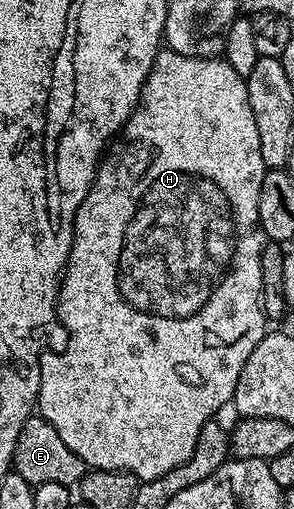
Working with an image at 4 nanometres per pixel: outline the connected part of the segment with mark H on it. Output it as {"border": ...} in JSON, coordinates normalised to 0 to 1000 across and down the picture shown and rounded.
{"border":[[[571,98],[537,102],[514,145],[480,179],[476,204],[446,224],[446,232],[418,246],[395,273],[357,293],[344,318],[330,324],[316,367],[303,371],[296,389],[282,389],[282,397],[255,420],[248,481],[235,493],[235,511],[221,519],[207,570],[194,578],[190,595],[194,629],[201,637],[211,637],[235,650],[235,670],[221,676],[221,692],[167,692],[167,688],[153,688],[139,694],[139,749],[133,750],[133,774],[126,776],[126,802],[133,804],[136,817],[160,829],[173,829],[173,837],[187,837],[201,861],[214,861],[214,868],[228,868],[235,882],[269,900],[282,900],[282,908],[306,921],[364,923],[367,927],[439,927],[466,937],[469,945],[490,947],[568,931],[568,923],[595,923],[595,916],[622,916],[622,908],[636,908],[636,900],[650,900],[650,892],[663,884],[663,868],[677,868],[677,845],[690,845],[701,829],[741,815],[738,807],[762,794],[776,796],[789,788],[799,774],[799,758],[813,750],[813,735],[827,735],[827,719],[840,711],[840,703],[854,703],[854,688],[867,688],[867,680],[881,680],[881,672],[908,656],[901,611],[888,599],[895,536],[881,532],[881,515],[908,477],[888,450],[888,438],[881,436],[881,365],[895,365],[895,350],[908,332],[895,318],[895,303],[881,303],[881,253],[867,248],[867,224],[854,224],[854,200],[847,198],[833,159],[837,151],[799,145],[799,138],[786,138],[786,130],[762,114],[731,110],[718,114],[663,114],[660,110]]]}

